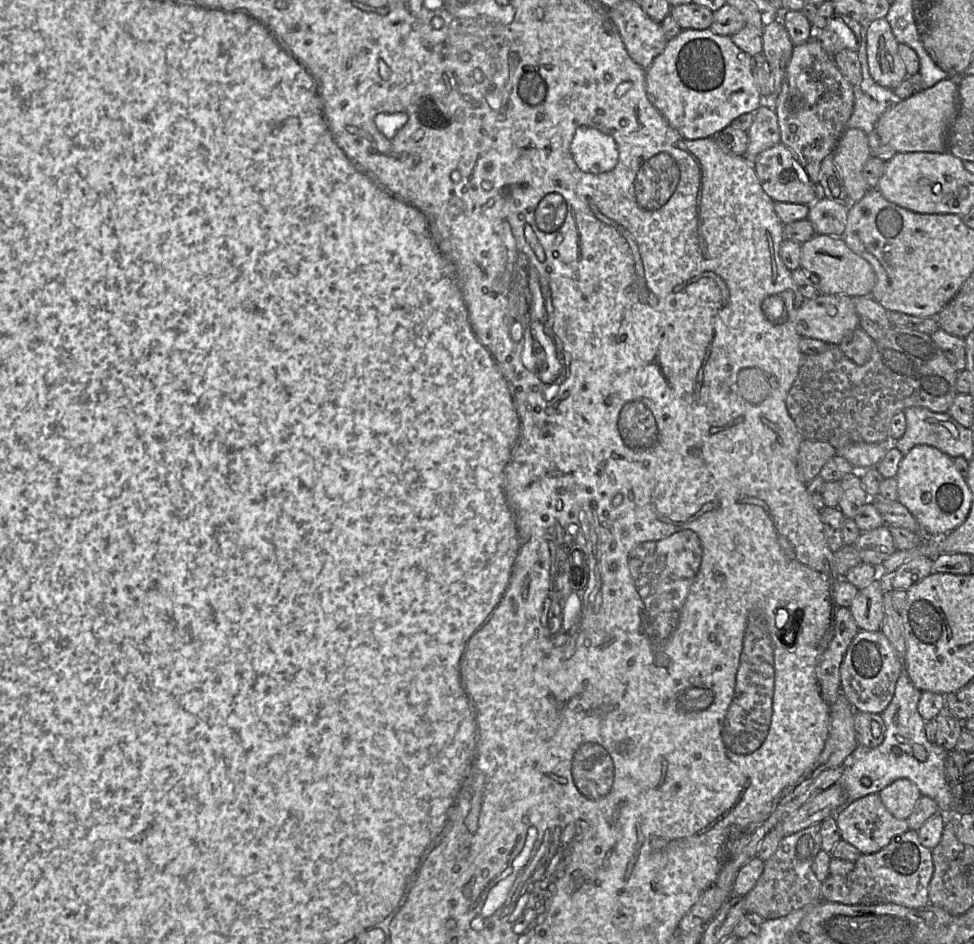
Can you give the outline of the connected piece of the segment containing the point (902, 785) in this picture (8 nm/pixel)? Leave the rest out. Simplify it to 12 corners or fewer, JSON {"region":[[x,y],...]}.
{"region":[[906,778],[879,792],[897,819],[907,820],[921,797]]}

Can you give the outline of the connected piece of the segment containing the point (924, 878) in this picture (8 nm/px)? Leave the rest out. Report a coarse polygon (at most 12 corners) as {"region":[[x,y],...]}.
{"region":[[908,829],[821,899],[845,905],[929,904],[932,850]]}

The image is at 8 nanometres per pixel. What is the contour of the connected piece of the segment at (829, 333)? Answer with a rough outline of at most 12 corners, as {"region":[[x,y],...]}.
{"region":[[818,294],[791,320],[803,338],[828,345],[859,327],[854,299]]}

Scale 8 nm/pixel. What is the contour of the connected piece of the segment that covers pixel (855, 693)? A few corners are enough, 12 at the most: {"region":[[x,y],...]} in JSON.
{"region":[[860,630],[840,665],[855,711],[881,714],[903,661],[882,631]]}

